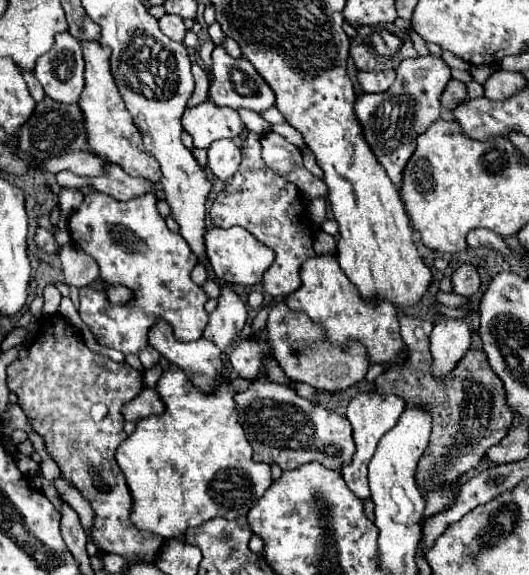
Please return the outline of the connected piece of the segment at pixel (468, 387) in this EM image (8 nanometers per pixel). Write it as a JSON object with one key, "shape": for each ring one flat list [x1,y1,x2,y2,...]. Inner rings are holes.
{"shape":[[400,314,400,330,404,342,410,346,408,364,404,368,394,368,380,374,374,382,374,390,378,394,400,396,408,408,428,410,432,418,432,434,414,474,418,490,428,494,432,490,456,484,462,474,476,468,486,450,506,436,506,428,512,422,512,412,508,410,504,386,500,378,496,378,496,372,490,368,488,358,480,348,470,348,450,374,444,378,434,378,430,354,432,324]]}

